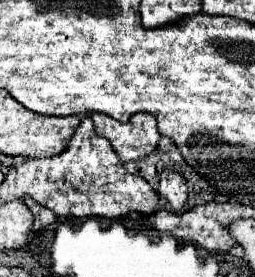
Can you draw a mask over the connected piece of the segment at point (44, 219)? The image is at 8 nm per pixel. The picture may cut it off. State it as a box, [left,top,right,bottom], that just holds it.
[23,197,57,231]

